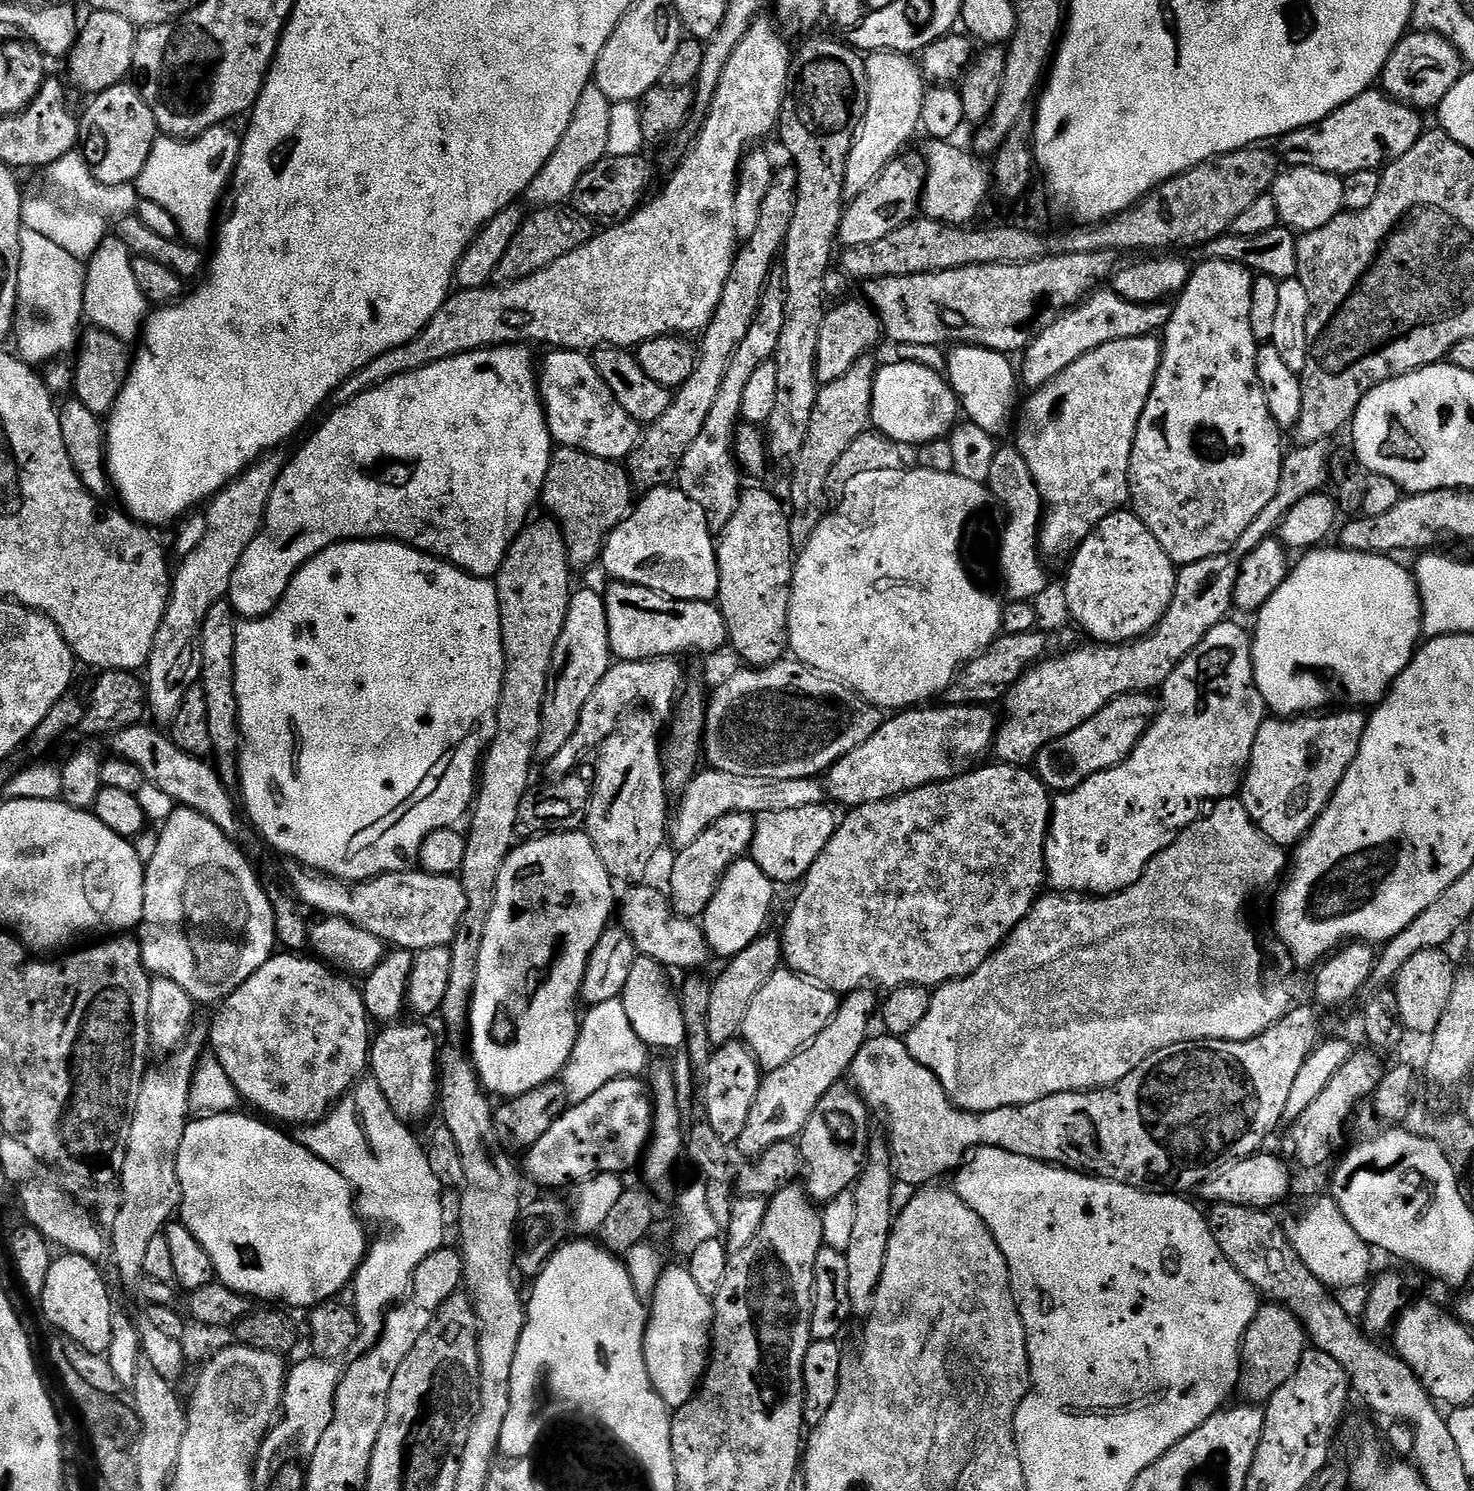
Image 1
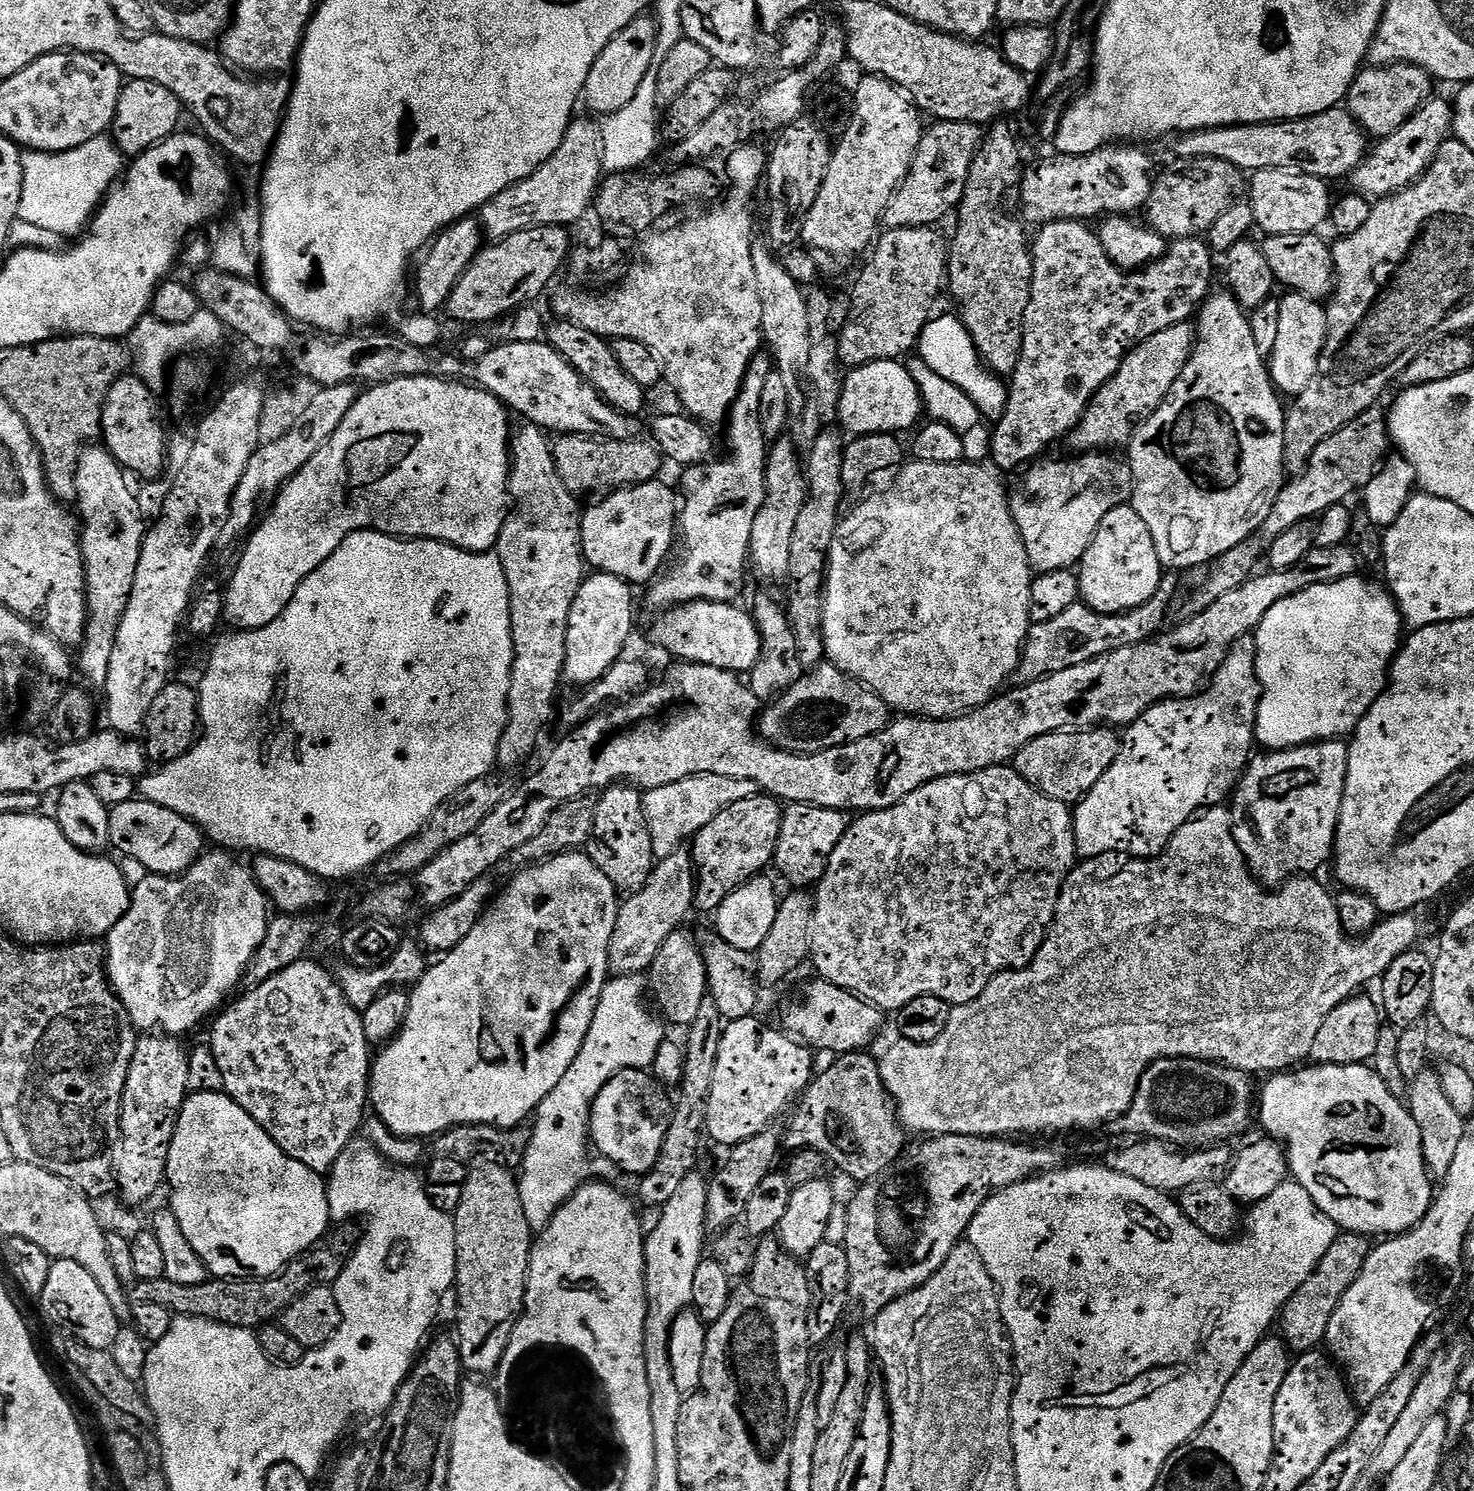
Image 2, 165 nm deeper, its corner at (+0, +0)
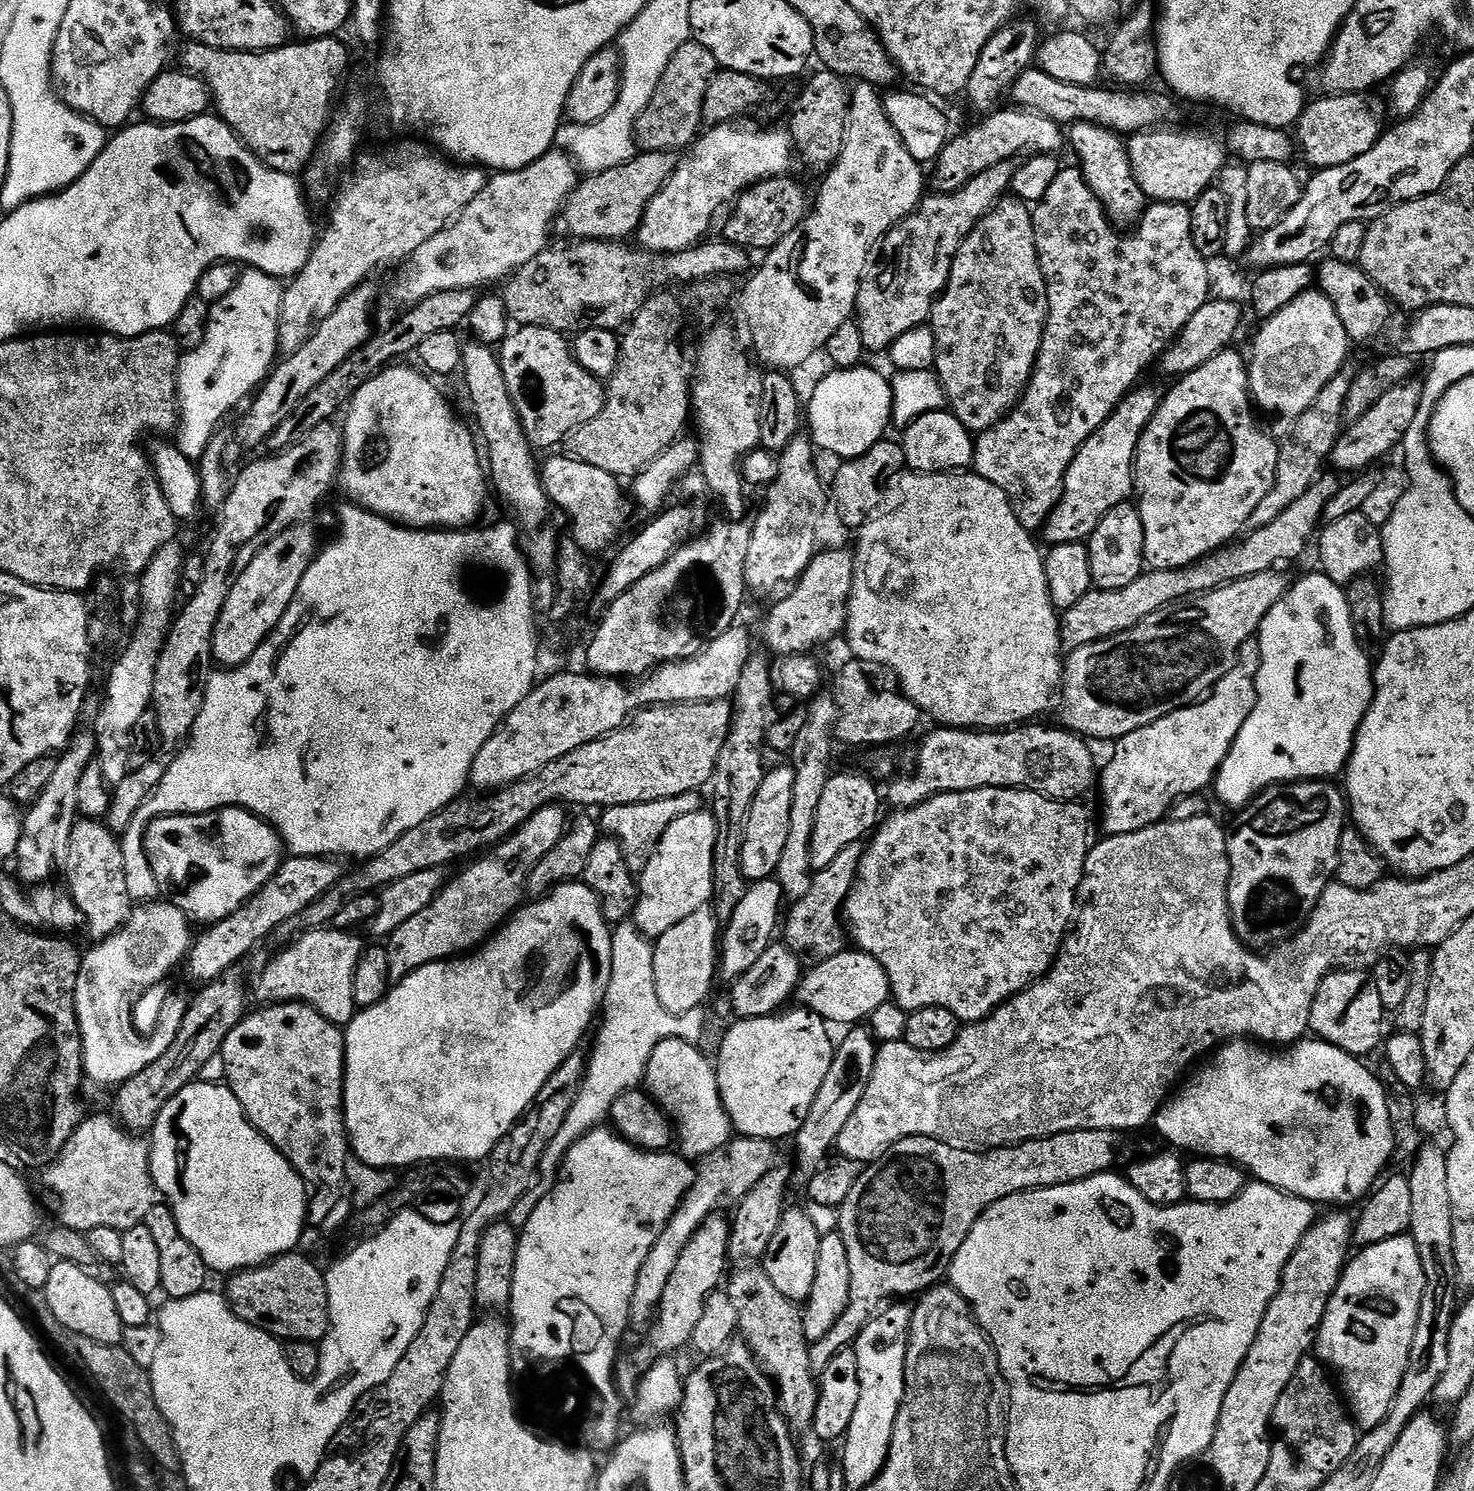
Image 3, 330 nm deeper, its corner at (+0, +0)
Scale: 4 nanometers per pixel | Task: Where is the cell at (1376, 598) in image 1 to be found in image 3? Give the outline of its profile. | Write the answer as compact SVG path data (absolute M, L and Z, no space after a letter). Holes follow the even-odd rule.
M1317 574L1317 576L1304 576L1300 581L1293 583L1289 587L1288 593L1284 595L1270 610L1270 614L1264 616L1260 624L1258 641L1260 640L1260 660L1256 669L1256 705L1246 718L1230 754L1222 762L1220 771L1216 774L1214 781L1214 793L1228 808L1243 810L1248 807L1248 803L1254 797L1259 796L1266 788L1273 784L1294 784L1298 780L1327 780L1331 781L1332 776L1336 776L1345 771L1348 767L1348 760L1352 756L1352 747L1356 741L1356 732L1360 728L1360 723L1364 715L1368 713L1368 708L1372 704L1374 695L1374 664L1370 659L1369 653L1364 651L1364 646L1360 639L1354 634L1354 626L1350 618L1350 606L1348 605L1347 591L1341 585L1335 584L1329 576Z

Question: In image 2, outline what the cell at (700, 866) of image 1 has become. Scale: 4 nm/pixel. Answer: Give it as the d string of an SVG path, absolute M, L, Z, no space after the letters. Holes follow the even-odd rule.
M757 794L734 806L726 806L690 844L690 855L696 873L695 911L715 913L722 902L747 880L759 877L764 867L776 859L778 834L782 826L784 808L781 801L769 795Z

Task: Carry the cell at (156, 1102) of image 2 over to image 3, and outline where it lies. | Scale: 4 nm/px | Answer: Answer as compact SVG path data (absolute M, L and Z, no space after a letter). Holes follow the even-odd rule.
M107 1114L85 1117L59 1158L41 1171L43 1186L56 1200L57 1221L85 1234L101 1226L122 1233L133 1229L162 1202L153 1182L151 1145L143 1137L129 1134L113 1115Z

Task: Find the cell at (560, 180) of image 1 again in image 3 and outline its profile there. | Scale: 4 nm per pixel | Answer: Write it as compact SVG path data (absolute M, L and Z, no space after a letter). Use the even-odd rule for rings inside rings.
M553 150L538 158L530 166L517 172L497 172L489 175L486 186L474 197L474 202L462 210L460 217L442 234L434 234L430 242L418 246L414 254L403 261L400 277L392 288L392 300L407 310L418 302L438 294L442 290L481 290L495 280L503 281L512 275L530 258L542 254L549 247L548 235L552 232L552 223L563 213L568 199L582 179L575 160L567 152Z

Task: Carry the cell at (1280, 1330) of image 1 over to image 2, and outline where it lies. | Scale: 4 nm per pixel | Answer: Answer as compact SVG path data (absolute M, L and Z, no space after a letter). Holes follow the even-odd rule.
M1355 1234L1337 1235L1334 1246L1330 1246L1326 1258L1322 1258L1322 1262L1316 1267L1315 1274L1306 1278L1306 1282L1302 1282L1302 1286L1298 1286L1295 1294L1288 1299L1288 1305L1282 1313L1282 1339L1293 1353L1310 1352L1319 1349L1325 1343L1330 1318L1334 1318L1334 1310L1338 1302L1342 1302L1346 1290L1350 1290L1358 1274L1362 1274L1362 1266L1366 1266L1369 1251L1369 1237Z

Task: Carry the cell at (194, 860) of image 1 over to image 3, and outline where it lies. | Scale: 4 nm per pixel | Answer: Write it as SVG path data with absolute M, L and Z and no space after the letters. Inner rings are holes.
M144 902L133 907L132 916L122 927L105 940L93 943L89 952L83 953L80 961L80 973L78 974L78 986L76 987L76 1017L80 1023L80 1037L84 1043L84 1075L89 1081L96 1084L112 1084L119 1086L126 1083L134 1074L146 1070L166 1050L170 1050L170 1042L180 1029L180 1023L184 1017L185 1001L173 999L164 1009L157 1028L151 1036L145 1038L136 1032L132 1021L132 1008L136 1000L148 988L155 984L163 984L176 967L185 963L186 957L192 951L194 943L193 925L188 916L178 906L170 902Z

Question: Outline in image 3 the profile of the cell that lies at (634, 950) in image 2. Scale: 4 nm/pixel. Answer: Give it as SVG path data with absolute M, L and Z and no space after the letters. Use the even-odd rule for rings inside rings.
M701 810L694 814L682 814L682 818L674 818L657 842L652 852L650 862L644 871L638 876L638 899L634 909L634 923L640 928L640 932L649 938L655 938L666 934L682 918L690 918L694 910L702 910L713 903L716 890L715 866L716 843L720 840L720 821L711 811Z

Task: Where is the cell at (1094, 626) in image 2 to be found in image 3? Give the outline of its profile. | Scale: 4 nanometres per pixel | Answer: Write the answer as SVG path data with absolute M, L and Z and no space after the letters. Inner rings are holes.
M1327 476L1317 480L1310 486L1310 490L1306 490L1297 500L1284 506L1284 509L1269 524L1262 525L1257 532L1249 531L1243 538L1229 542L1223 548L1217 548L1189 568L1146 570L1133 584L1122 586L1122 590L1087 592L1080 601L1074 602L1074 606L1063 609L1060 623L1063 647L1071 650L1090 646L1090 642L1114 638L1138 626L1138 622L1150 618L1150 614L1158 610L1200 596L1203 592L1213 592L1223 584L1250 578L1254 574L1270 572L1277 566L1288 566L1284 564L1298 559L1307 550L1308 543L1311 540L1313 543L1324 519L1326 506L1340 493L1342 480L1339 478L1341 477Z

